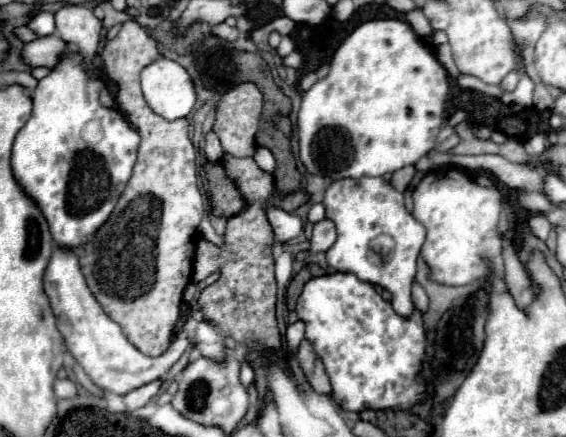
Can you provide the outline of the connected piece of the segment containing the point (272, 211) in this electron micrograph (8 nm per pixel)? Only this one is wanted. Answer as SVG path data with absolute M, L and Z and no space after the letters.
M269 205L269 207L265 207L265 213L267 213L267 219L271 223L277 243L285 243L303 231L303 221L279 207Z

